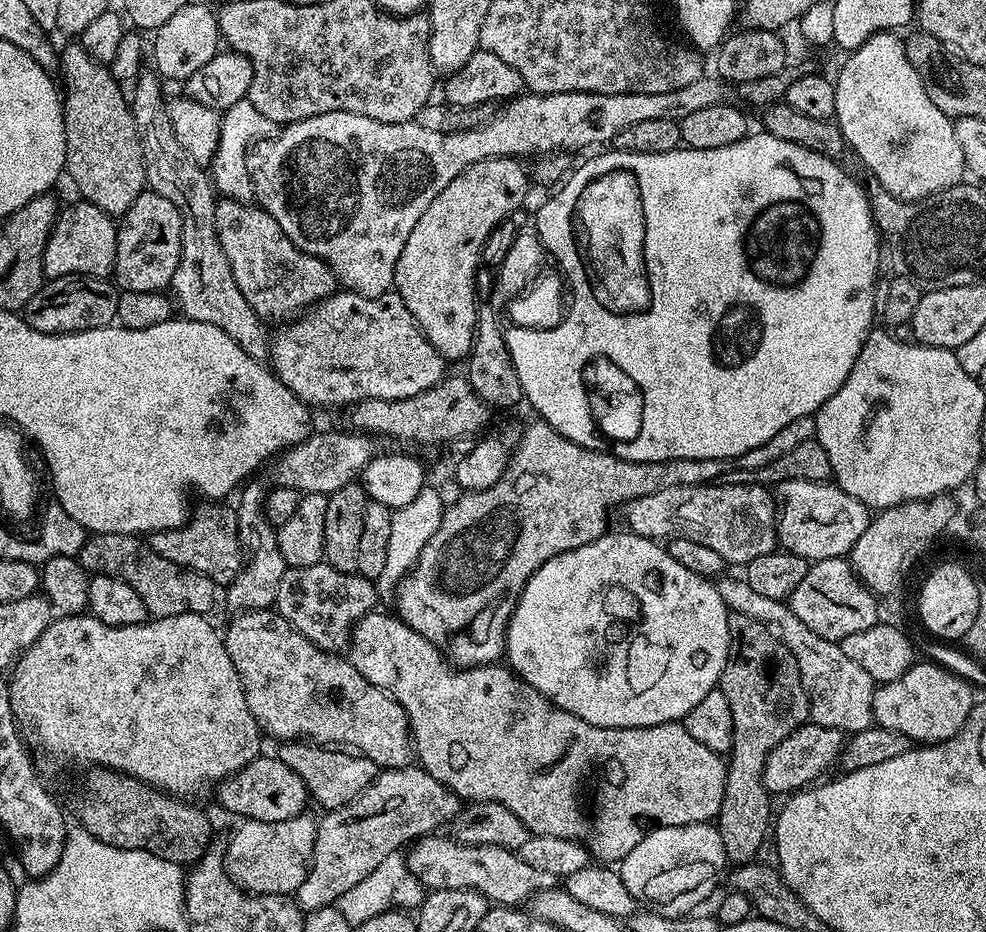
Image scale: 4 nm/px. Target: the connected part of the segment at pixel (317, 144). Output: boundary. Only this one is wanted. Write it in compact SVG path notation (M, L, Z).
M705 74L702 78L698 78L698 82L689 82L687 86L681 86L678 90L666 90L666 94L533 92L531 94L521 94L507 101L507 104L501 107L504 109L501 112L499 109L487 124L474 130L459 132L458 134L437 134L434 130L426 130L426 126L418 126L415 122L406 124L378 122L374 118L366 118L362 114L354 114L353 112L318 114L314 118L306 118L293 124L283 125L274 139L266 140L259 145L248 157L248 173L252 179L255 203L259 207L265 208L274 218L274 222L278 222L278 226L282 226L286 238L290 238L290 242L294 242L294 246L298 246L306 254L314 254L320 260L326 261L332 267L333 272L336 273L337 281L345 289L361 292L364 296L381 296L393 291L394 270L396 269L398 258L402 258L402 246L406 246L406 238L410 238L410 230L414 230L418 218L422 218L422 214L426 214L426 206L430 206L430 202L434 202L434 198L438 198L438 194L442 194L442 190L446 190L446 186L450 186L450 182L454 182L454 178L458 178L458 174L462 174L462 170L466 170L483 160L493 160L499 156L511 156L513 158L532 156L531 158L539 158L549 154L573 154L572 152L578 151L579 148L592 148L595 144L606 143L607 140L608 143L615 141L616 136L622 134L622 130L635 126L637 122L646 122L646 118L666 118L667 120L678 122L682 118L686 118L686 114L694 114L697 110L703 110L706 106L723 104L729 99L728 91L730 91L730 88L725 81L715 75Z

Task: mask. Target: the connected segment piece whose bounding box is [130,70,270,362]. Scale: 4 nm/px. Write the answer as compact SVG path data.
M141 71L134 81L136 89L130 92L130 103L138 138L144 145L147 187L162 194L162 198L170 198L170 202L180 208L182 250L178 270L174 270L170 285L175 307L184 311L181 312L183 319L218 326L218 330L226 330L226 334L230 334L230 338L234 338L234 342L238 342L238 346L242 346L242 350L246 350L250 358L267 361L270 356L269 333L264 333L265 325L260 317L256 315L250 302L242 298L242 290L238 290L238 282L234 282L230 262L226 262L226 250L222 250L222 242L216 233L218 196L214 191L213 181L209 173L201 165L195 164L186 150L182 150L182 146L178 146L163 86L165 87L161 77L155 71Z

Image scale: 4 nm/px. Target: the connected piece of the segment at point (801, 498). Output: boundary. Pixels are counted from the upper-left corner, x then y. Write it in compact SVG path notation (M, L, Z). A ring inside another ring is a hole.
M787 480L785 484L779 485L778 500L779 547L783 551L798 554L809 562L847 557L854 542L866 534L870 509L858 502L858 498L850 498L850 494L836 487L835 483Z

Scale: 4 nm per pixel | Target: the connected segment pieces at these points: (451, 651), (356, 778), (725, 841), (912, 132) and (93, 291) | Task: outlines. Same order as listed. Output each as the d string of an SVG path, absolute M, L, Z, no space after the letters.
M815 415L803 416L802 418L794 418L794 422L789 422L787 426L782 426L782 430L778 430L778 434L774 434L774 438L770 438L770 442L766 442L754 450L746 450L746 454L735 456L733 460L682 458L681 460L667 460L666 462L634 462L626 458L618 458L612 452L600 452L596 448L580 446L578 442L572 442L570 438L558 434L558 430L554 430L554 426L543 422L535 423L530 426L527 425L523 429L521 440L517 442L516 448L509 458L508 468L505 470L504 476L496 484L490 486L488 489L465 491L453 505L445 507L444 517L434 534L434 538L430 538L430 542L426 542L426 546L422 546L422 554L418 558L418 562L412 567L412 571L400 581L396 588L396 591L398 591L396 598L398 609L396 609L396 612L400 619L406 621L412 629L418 631L428 641L434 642L441 650L446 650L448 659L461 668L476 668L479 664L495 664L505 655L506 641L508 639L508 623L512 617L512 611L516 608L516 603L520 601L520 595L528 579L536 573L538 566L542 566L550 558L554 558L566 550L574 550L578 546L594 542L599 536L605 535L610 528L610 525L608 525L608 511L611 508L616 508L619 504L620 507L627 506L632 500L649 496L658 490L666 490L675 484L678 486L698 486L699 484L711 484L719 481L721 478L731 477L728 476L731 472L756 472L759 468L760 471L766 470L774 462L778 462L778 458L783 458L785 454L790 454L790 450L795 450L802 442L813 439L816 435Z
M290 740L279 745L278 757L281 762L285 763L290 770L305 783L309 797L313 801L317 800L324 810L340 808L346 806L351 800L358 798L372 782L376 780L378 769L376 763L370 758L357 754L352 750L341 750L336 746L321 746L303 740Z
M731 613L728 618L728 657L726 666L720 675L719 691L724 693L726 702L730 702L732 715L732 751L727 757L728 777L726 790L722 794L722 806L718 817L718 827L724 855L732 866L753 863L757 859L756 851L770 836L770 821L774 816L773 797L764 788L764 771L770 750L782 742L796 729L801 728L809 719L808 692L798 670L798 662L789 648L781 642L771 628L750 618L746 614Z
M876 30L871 33L872 36L848 61L840 64L840 74L835 77L836 86L836 115L834 117L839 124L844 142L847 147L856 153L859 163L865 164L872 171L871 175L897 200L921 200L935 192L941 192L947 188L953 188L956 184L965 179L966 169L964 159L962 158L962 146L958 146L958 134L954 134L954 123L946 114L942 114L939 103L933 97L929 96L918 70L908 60L908 49L903 39L899 40L897 33L892 30Z
M63 276L48 280L22 309L24 321L34 330L55 336L109 327L116 320L119 298L117 289L108 283L99 276Z

